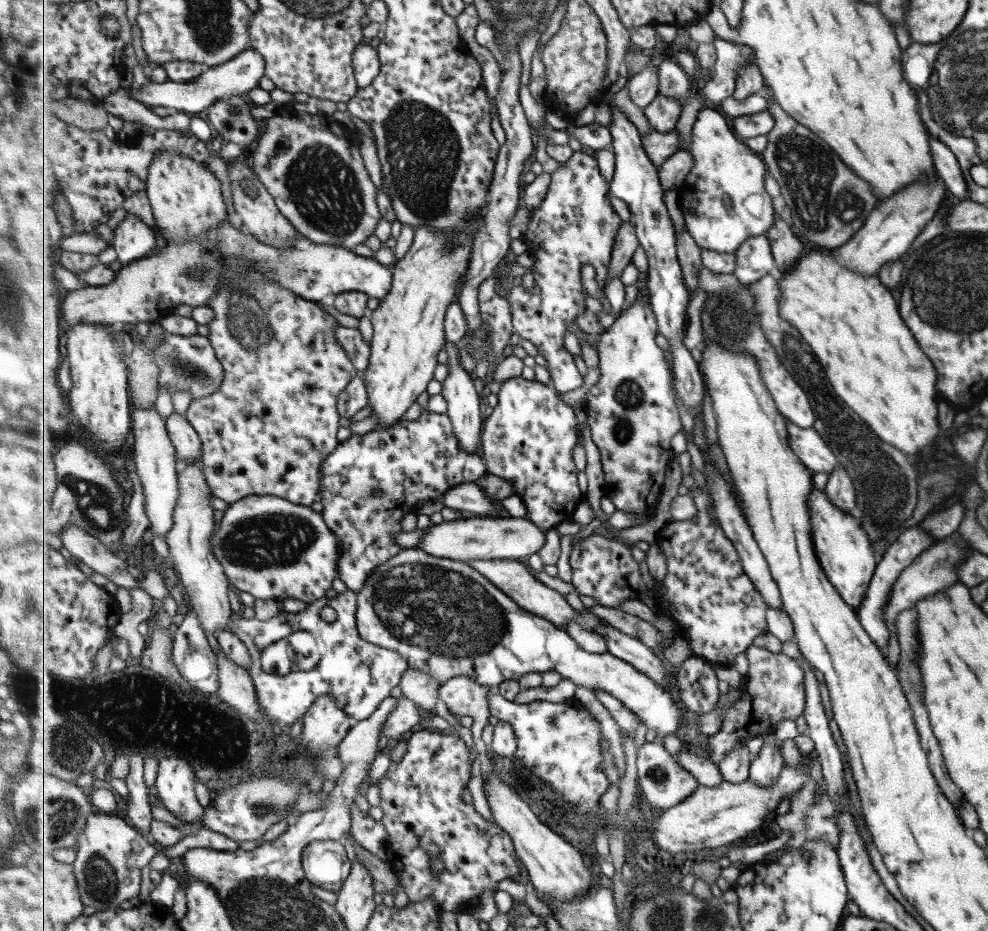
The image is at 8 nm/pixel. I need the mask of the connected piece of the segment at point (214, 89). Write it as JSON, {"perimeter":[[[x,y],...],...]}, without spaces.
{"perimeter":[[[253,48],[237,55],[235,59],[228,63],[218,64],[207,68],[201,76],[198,76],[193,82],[175,82],[169,81],[159,84],[151,81],[143,83],[139,90],[132,91],[132,97],[143,104],[154,106],[164,106],[170,111],[179,111],[183,113],[199,113],[211,108],[213,103],[218,100],[233,95],[245,95],[249,90],[257,88],[261,78],[266,76],[267,63],[265,57]]]}

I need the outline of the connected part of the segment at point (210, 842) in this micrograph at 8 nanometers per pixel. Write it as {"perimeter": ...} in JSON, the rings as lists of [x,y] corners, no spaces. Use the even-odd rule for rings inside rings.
{"perimeter":[[[202,826],[199,831],[190,836],[184,837],[176,846],[167,848],[164,854],[169,859],[175,860],[176,858],[182,858],[189,850],[195,850],[195,848],[209,848],[217,851],[237,851],[240,850],[236,840],[225,836],[219,832],[215,832],[207,827]]]}

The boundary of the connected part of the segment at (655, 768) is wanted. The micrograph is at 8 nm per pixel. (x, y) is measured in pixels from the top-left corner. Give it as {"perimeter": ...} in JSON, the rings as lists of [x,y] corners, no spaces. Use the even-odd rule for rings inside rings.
{"perimeter":[[[653,740],[646,742],[638,752],[638,785],[640,797],[646,805],[663,811],[677,807],[688,800],[700,788],[696,776],[688,771],[678,759],[673,758],[669,750],[665,750],[661,742]]]}

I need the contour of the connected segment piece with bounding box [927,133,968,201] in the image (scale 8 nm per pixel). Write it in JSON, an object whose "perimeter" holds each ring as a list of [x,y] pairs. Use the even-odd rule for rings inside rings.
{"perimeter":[[[928,135],[929,152],[932,158],[934,172],[942,180],[949,194],[953,194],[960,201],[968,199],[968,192],[956,158],[953,153],[939,142],[937,137]]]}

